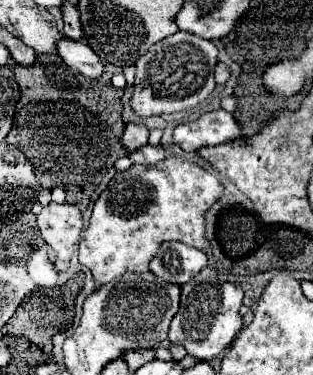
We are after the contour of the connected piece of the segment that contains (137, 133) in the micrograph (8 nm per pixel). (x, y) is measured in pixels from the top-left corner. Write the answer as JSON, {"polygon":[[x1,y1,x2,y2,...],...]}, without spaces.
{"polygon":[[127,125,121,137,121,145,127,149,127,153,133,153,147,145,147,137,149,137,149,131,145,125]]}

